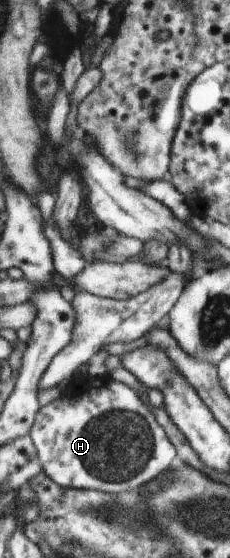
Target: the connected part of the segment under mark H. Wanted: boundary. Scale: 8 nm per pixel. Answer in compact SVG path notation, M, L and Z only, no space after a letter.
M73 377L61 397L47 406L40 406L30 435L36 444L41 469L65 488L98 490L111 494L132 493L145 487L164 473L174 457L176 449L170 443L164 428L156 421L148 405L128 385L111 377Z

